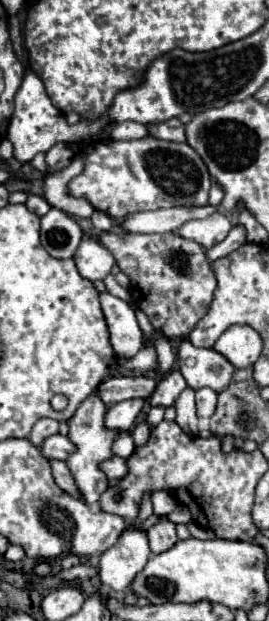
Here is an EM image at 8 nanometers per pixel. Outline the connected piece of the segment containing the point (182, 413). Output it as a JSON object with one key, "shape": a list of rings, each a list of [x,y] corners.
{"shape":[[[186,388],[186,390],[178,396],[174,408],[176,408],[176,422],[178,422],[178,426],[180,426],[186,434],[196,436],[196,434],[198,434],[198,416],[196,416],[194,390],[192,390],[192,388]]]}

